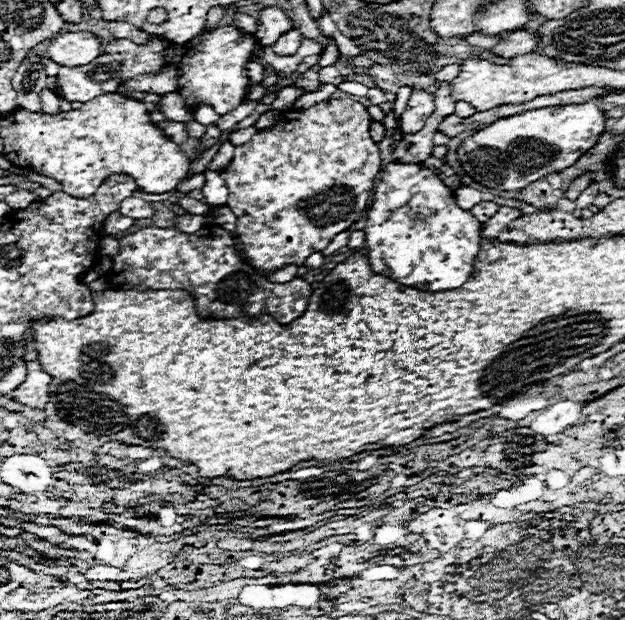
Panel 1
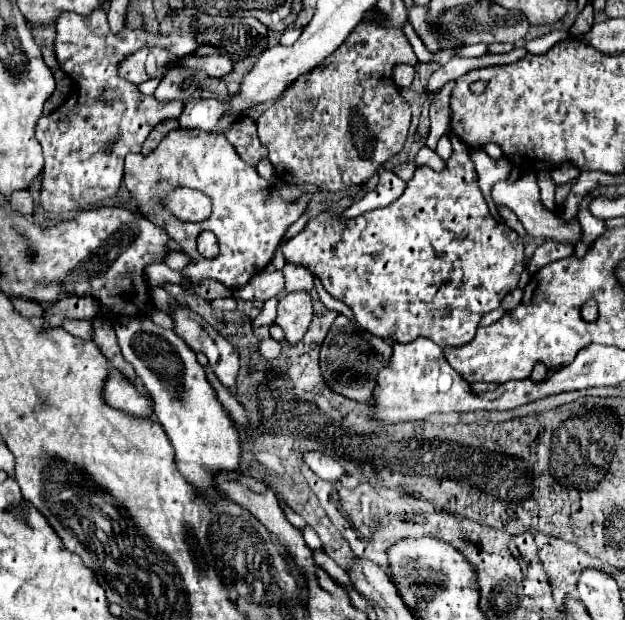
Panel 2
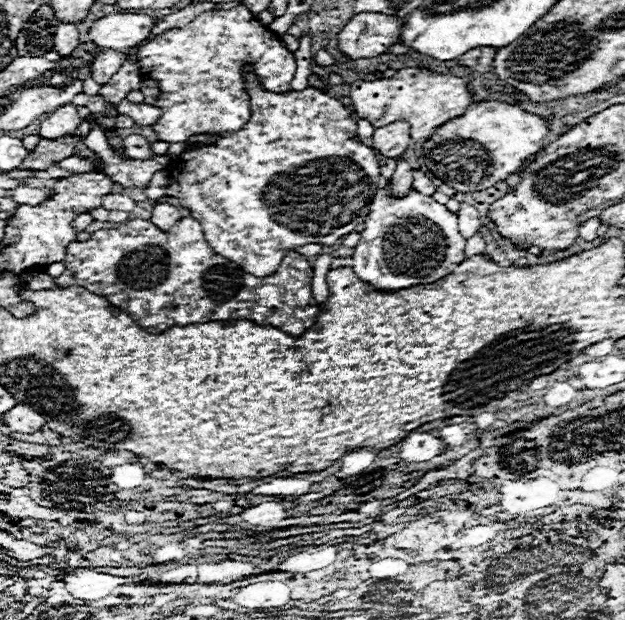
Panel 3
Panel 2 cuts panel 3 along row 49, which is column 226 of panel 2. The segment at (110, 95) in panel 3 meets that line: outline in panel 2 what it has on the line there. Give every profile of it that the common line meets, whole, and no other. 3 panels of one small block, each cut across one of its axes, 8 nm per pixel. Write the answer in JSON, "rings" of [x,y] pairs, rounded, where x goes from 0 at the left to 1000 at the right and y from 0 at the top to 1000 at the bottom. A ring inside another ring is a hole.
{"rings":[[[390,187],[378,203],[368,203],[362,223],[378,239],[384,255],[390,255],[390,261],[406,271],[413,268],[416,258],[429,255],[429,239],[422,232],[416,235],[416,223],[410,216],[410,197],[400,187]]]}

